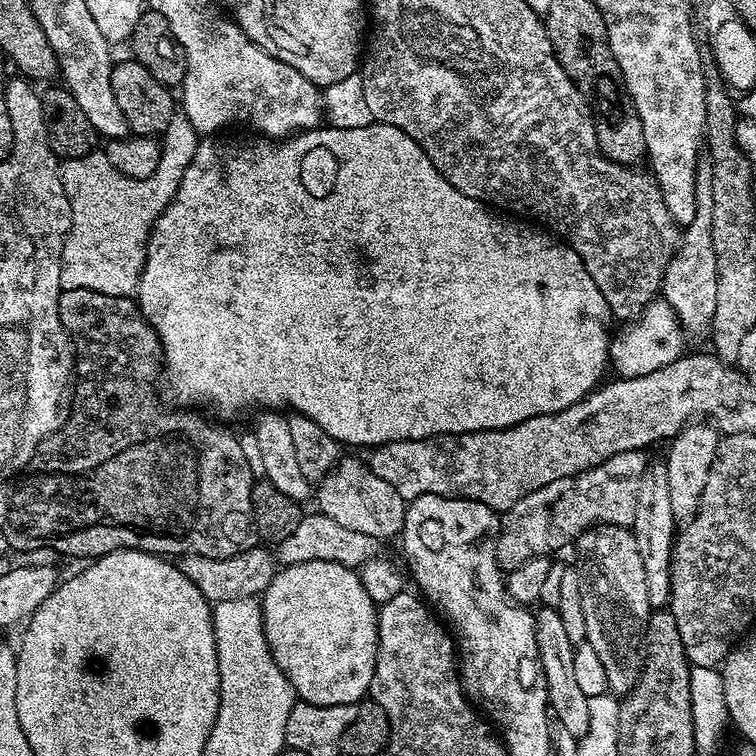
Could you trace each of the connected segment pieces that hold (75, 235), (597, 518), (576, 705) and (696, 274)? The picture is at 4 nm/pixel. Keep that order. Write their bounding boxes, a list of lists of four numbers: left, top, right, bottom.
[[60,114,200,296],[496,451,649,573],[534,606,590,738],[662,163,718,333]]

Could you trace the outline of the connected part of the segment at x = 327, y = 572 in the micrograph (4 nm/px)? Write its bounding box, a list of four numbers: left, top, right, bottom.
[262,562,378,705]

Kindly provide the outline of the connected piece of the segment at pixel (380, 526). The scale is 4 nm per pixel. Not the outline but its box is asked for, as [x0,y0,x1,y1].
[314,455,406,541]

